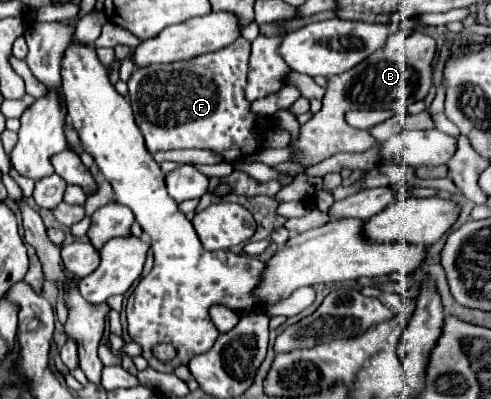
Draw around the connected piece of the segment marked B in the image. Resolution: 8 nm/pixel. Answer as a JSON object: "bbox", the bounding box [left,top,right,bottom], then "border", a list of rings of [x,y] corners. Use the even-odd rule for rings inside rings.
{"bbox":[290,33,436,167],"border":[[[412,33],[408,37],[390,35],[388,43],[366,57],[354,69],[334,75],[328,79],[326,95],[322,99],[322,109],[304,125],[300,125],[298,139],[290,143],[294,155],[290,161],[310,167],[336,153],[356,153],[366,151],[376,145],[376,139],[368,131],[354,129],[346,123],[344,115],[350,109],[404,109],[414,101],[420,101],[428,95],[432,87],[432,57],[436,43],[424,33]],[[430,67],[430,81],[428,81]]]}

